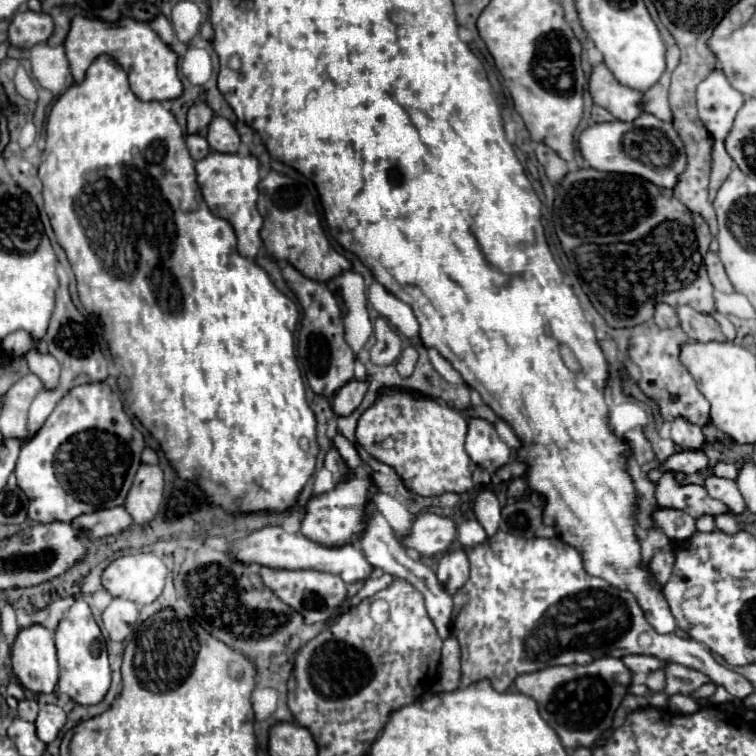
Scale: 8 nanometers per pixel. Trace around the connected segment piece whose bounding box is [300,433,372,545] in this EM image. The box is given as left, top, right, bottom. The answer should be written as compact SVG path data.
M338 433L332 439L334 447L338 449L338 453L342 455L342 459L356 469L354 477L342 481L340 485L336 485L330 493L324 493L320 497L310 499L310 503L306 505L306 513L304 519L300 523L300 533L304 537L312 537L312 541L324 541L324 545L344 545L344 541L352 543L352 539L364 529L364 505L370 497L370 483L372 483L372 471L370 467L358 457L358 451L354 447L354 443L350 443L342 433Z

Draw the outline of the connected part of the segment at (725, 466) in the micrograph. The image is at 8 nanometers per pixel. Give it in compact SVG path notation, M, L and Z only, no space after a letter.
M718 463L718 465L714 467L714 475L734 481L734 479L738 477L738 469L736 469L734 465L730 465L730 463Z

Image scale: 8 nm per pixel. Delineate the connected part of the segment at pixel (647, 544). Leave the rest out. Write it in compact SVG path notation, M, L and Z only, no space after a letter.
M656 527L646 529L642 535L642 567L646 567L652 561L652 557L660 549L664 549L668 543L670 543L670 539L664 537L664 533L660 533L660 529L656 529Z

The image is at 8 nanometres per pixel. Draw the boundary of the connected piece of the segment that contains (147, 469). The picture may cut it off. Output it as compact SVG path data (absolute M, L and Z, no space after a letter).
M140 465L134 485L126 497L124 507L132 513L134 523L150 521L164 497L164 471L160 465Z

